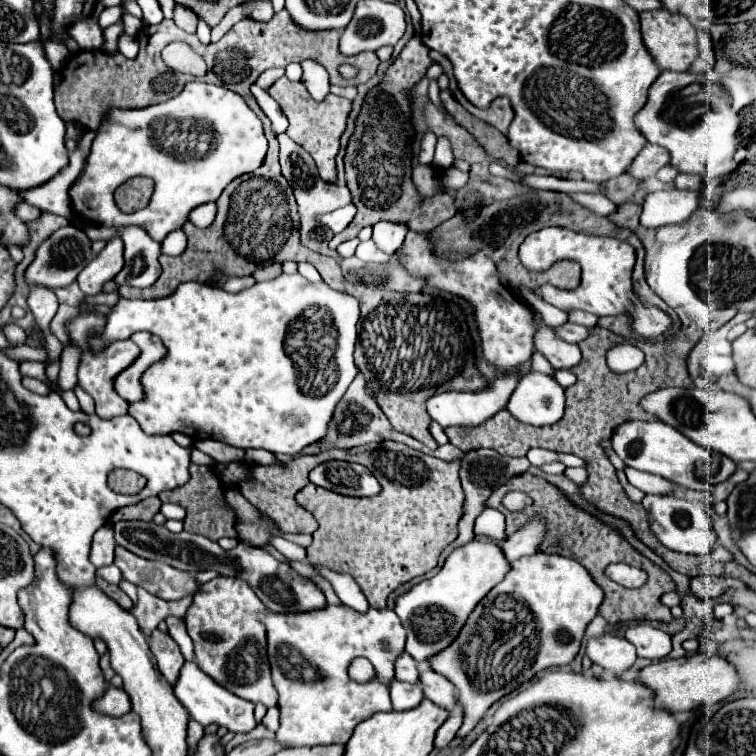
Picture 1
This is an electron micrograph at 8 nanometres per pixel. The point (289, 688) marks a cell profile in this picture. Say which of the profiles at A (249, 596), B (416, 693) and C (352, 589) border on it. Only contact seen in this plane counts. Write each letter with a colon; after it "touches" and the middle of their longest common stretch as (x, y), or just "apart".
A: touches (268, 658)
B: touches (389, 693)
C: touches (353, 609)

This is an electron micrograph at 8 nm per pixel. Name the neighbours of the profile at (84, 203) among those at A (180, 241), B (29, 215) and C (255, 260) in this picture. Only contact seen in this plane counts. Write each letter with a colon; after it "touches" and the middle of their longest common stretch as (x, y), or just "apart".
A: touches (170, 232)
B: apart
C: touches (241, 175)

